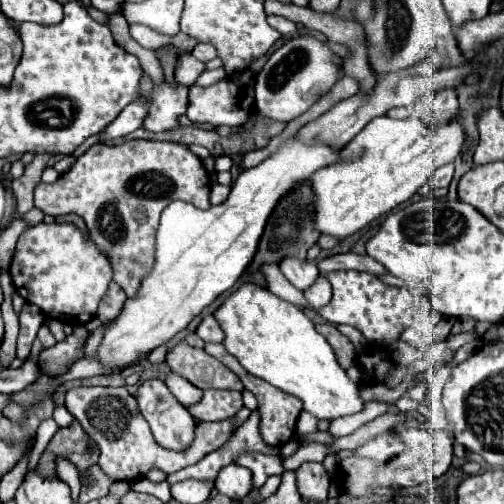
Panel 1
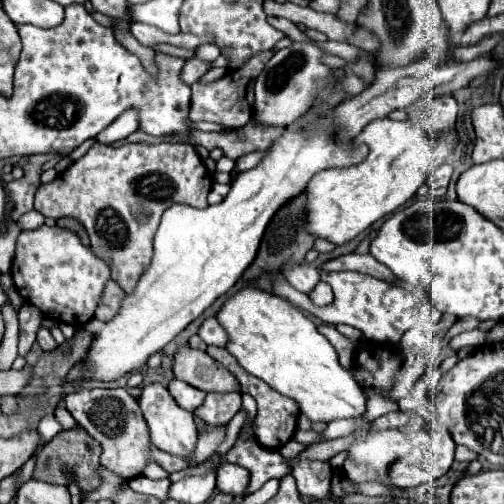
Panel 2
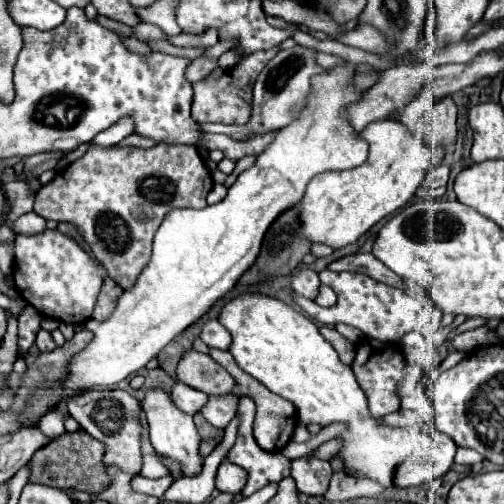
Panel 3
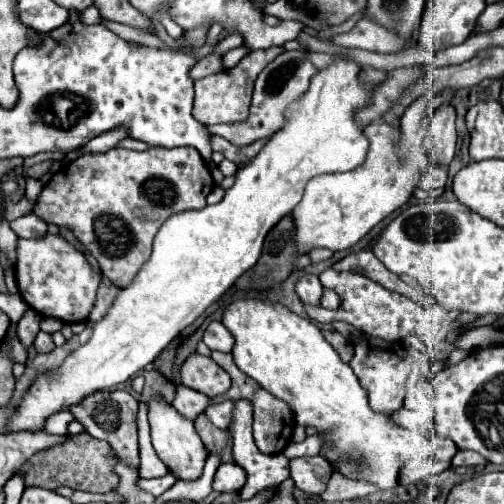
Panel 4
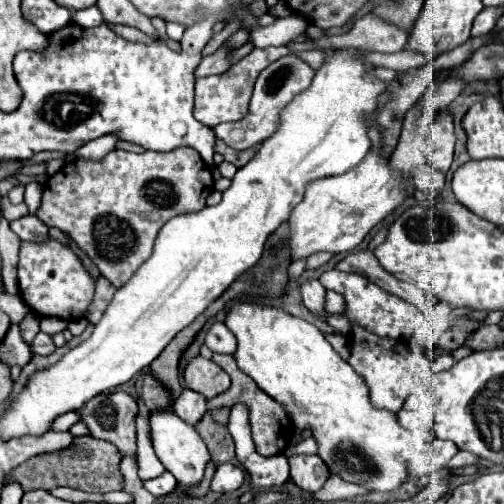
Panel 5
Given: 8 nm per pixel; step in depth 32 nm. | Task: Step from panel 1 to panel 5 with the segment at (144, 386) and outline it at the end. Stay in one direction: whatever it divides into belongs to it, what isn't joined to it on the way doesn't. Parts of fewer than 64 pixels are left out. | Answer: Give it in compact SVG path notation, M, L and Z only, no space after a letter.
M154 408L150 412L150 428L152 428L152 444L156 450L156 456L160 458L164 468L168 472L172 472L176 476L178 484L182 484L182 486L198 484L204 476L204 468L210 460L210 454L208 454L206 444L194 430L194 426L180 420L180 416L176 416L176 412L168 412L166 408Z

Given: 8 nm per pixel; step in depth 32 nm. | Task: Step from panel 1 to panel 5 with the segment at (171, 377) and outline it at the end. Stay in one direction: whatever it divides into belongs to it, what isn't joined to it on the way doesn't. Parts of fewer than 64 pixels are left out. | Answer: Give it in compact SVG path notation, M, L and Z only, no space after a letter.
M184 388L172 408L182 420L186 420L188 424L194 426L206 414L206 410L208 410L208 408L204 408L206 404L208 404L208 400L202 394L196 394L194 390Z

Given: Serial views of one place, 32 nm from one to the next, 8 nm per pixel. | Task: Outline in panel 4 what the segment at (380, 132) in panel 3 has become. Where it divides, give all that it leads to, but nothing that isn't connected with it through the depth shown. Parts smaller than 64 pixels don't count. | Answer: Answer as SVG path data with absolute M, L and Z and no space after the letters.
M374 122L364 128L364 136L370 142L368 156L362 166L350 172L320 174L306 184L304 198L292 210L296 224L296 242L302 252L312 248L346 250L354 246L364 234L368 234L380 220L404 206L420 184L422 170L432 164L430 154L422 146L412 146L406 156L400 154L402 128L388 122Z

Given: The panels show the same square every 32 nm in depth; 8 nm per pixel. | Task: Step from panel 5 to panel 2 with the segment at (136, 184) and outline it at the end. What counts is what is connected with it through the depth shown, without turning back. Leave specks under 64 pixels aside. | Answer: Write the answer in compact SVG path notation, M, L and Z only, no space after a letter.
M94 144L54 182L38 186L34 208L54 220L64 216L78 218L86 226L96 254L108 262L112 280L130 294L152 260L154 234L162 212L170 204L186 200L192 200L196 208L206 208L210 188L212 176L190 144Z

